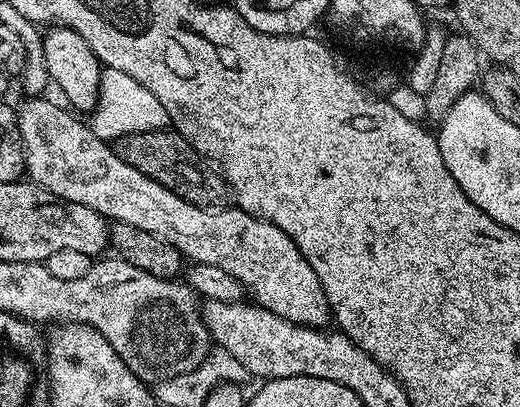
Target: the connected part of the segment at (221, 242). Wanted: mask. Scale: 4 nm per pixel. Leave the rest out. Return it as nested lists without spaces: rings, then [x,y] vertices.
[[[43,95],[27,97],[24,105],[20,104],[17,109],[25,173],[36,185],[45,186],[53,195],[69,203],[81,203],[81,207],[97,211],[108,222],[120,221],[141,227],[141,231],[149,231],[149,235],[157,235],[157,239],[165,239],[165,243],[177,247],[177,251],[194,264],[212,265],[221,267],[221,271],[229,271],[229,275],[239,280],[248,294],[255,296],[252,297],[254,304],[273,311],[273,315],[281,315],[281,319],[310,327],[323,327],[326,326],[326,321],[332,320],[331,308],[317,279],[317,273],[301,255],[297,245],[279,227],[238,207],[202,209],[181,199],[181,195],[169,191],[169,187],[141,175],[137,167],[129,167],[129,163],[122,161],[108,142],[102,141],[93,133],[90,124],[82,116],[76,115],[62,104],[54,105],[47,99]]]

